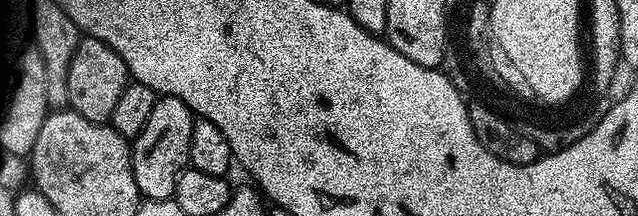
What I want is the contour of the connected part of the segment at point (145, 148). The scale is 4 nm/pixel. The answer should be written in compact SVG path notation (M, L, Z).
M173 95L157 98L154 113L146 121L146 129L131 144L134 181L141 196L149 199L172 199L176 194L178 177L190 164L190 133L194 116L190 108Z

